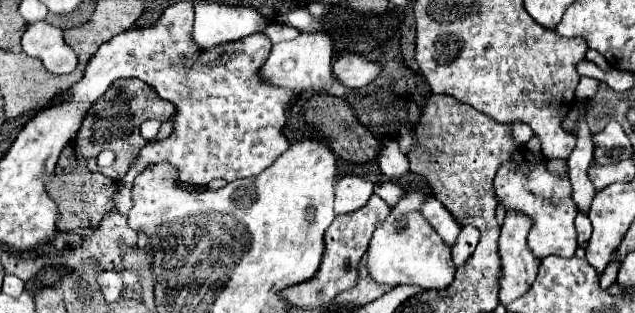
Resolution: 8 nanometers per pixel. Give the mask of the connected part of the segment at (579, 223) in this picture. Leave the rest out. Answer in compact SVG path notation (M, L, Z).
M579 213L575 217L575 229L577 229L577 243L585 245L591 237L591 221L589 221L587 213Z

